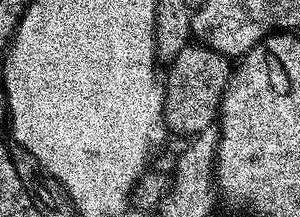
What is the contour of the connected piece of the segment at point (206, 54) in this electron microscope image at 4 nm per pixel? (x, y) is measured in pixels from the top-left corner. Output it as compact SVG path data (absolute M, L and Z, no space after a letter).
M192 41L188 43L186 47L181 49L181 53L177 53L177 57L175 59L170 60L168 67L171 68L169 68L168 71L165 71L165 109L163 110L163 117L167 120L168 132L174 133L176 136L186 137L194 137L196 135L200 135L201 132L206 129L206 127L212 126L212 124L214 124L219 118L219 106L221 106L223 103L223 94L225 93L225 89L231 80L231 73L233 70L232 60L228 59L226 55L217 53L209 46L206 46L198 41Z

